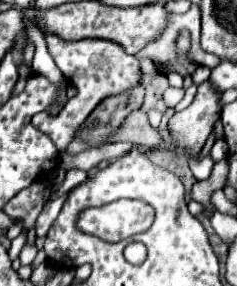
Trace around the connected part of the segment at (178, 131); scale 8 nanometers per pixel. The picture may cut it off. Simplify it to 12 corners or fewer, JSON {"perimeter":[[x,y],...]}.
{"perimeter":[[210,81],[198,85],[190,107],[170,119],[178,153],[204,147],[220,93]]}

